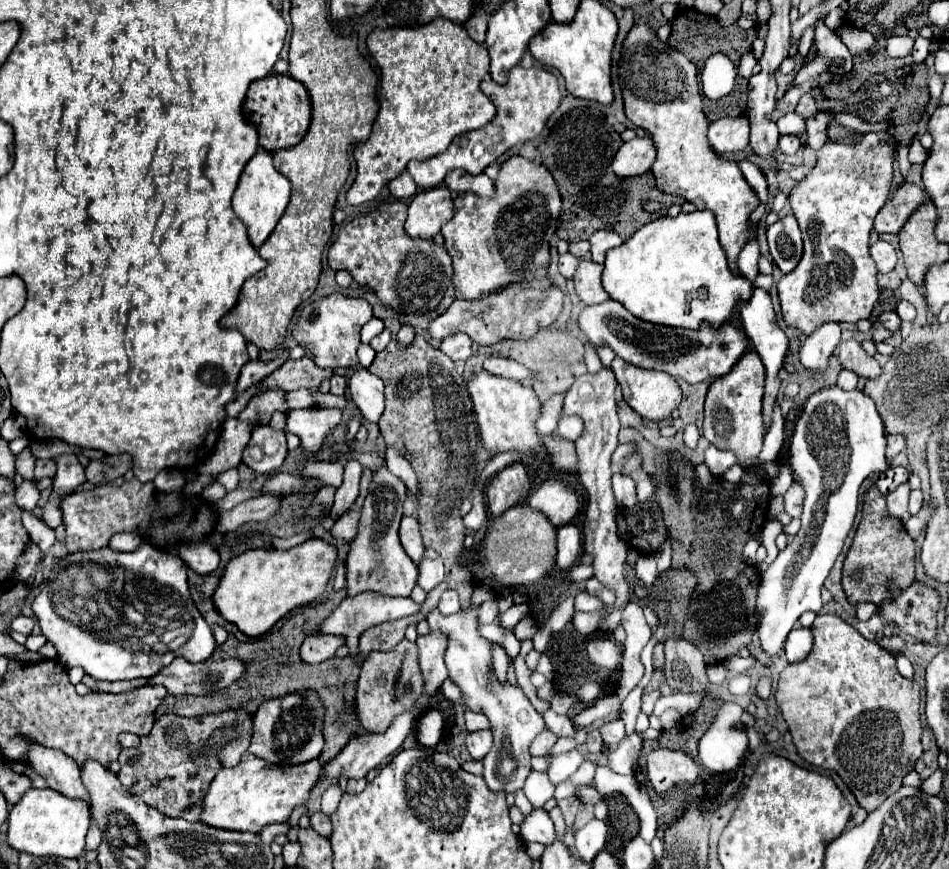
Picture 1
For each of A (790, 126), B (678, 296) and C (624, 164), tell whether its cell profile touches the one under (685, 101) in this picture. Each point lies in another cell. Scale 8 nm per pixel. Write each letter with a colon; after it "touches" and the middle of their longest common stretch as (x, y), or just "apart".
A: apart
B: touches (719, 241)
C: touches (656, 151)

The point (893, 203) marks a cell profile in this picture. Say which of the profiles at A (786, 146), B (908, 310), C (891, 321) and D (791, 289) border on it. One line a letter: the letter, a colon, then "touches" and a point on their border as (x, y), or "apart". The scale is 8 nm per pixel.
A: apart
B: apart
C: apart
D: touches (877, 212)

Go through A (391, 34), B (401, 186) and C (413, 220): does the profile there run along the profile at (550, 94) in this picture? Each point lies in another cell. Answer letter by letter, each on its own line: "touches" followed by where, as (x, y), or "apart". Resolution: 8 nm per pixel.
A: touches (462, 132)
B: touches (413, 179)
C: touches (431, 189)

